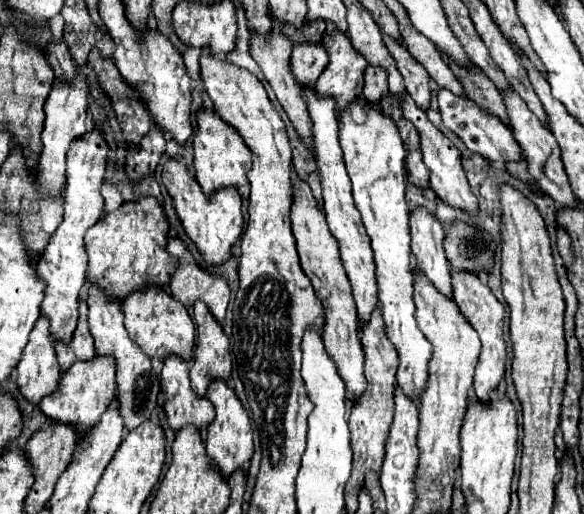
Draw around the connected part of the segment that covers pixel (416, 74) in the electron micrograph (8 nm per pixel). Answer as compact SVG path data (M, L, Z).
M384 38L384 44L404 76L408 94L414 98L418 108L426 110L430 106L430 76L422 70L422 66L418 66L418 62L414 62L414 56L400 42L394 42L394 38Z

